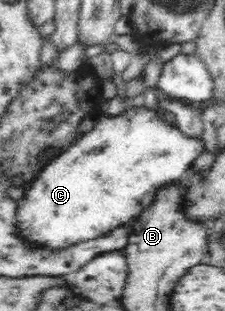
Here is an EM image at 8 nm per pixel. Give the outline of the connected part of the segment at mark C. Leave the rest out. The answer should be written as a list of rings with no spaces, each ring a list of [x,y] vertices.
[[[129,104],[121,116],[103,115],[93,129],[80,134],[63,152],[49,159],[25,188],[23,197],[16,201],[16,236],[31,248],[51,252],[103,238],[109,232],[131,224],[149,206],[157,188],[179,181],[203,150],[204,139],[187,138],[177,126],[163,119],[157,108]]]

